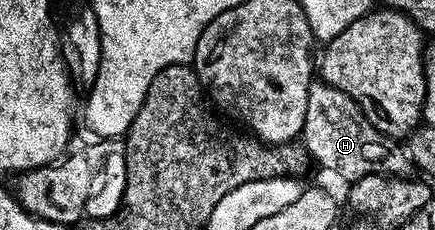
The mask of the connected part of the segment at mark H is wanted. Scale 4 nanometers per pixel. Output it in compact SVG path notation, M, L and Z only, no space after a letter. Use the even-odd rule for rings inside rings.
M321 80L310 83L305 124L300 138L308 156L315 163L320 162L348 184L370 175L405 177L412 168L410 157L399 141L373 128L363 110L347 93Z

